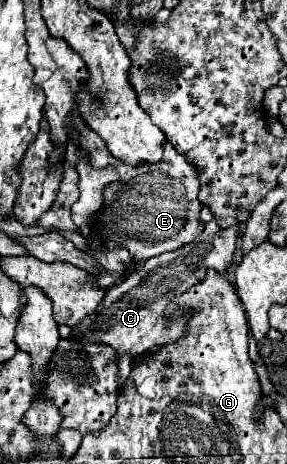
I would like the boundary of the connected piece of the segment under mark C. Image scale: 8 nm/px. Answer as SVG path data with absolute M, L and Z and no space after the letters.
M212 220L204 226L202 234L194 238L194 242L138 264L136 272L132 272L126 280L106 292L102 304L98 304L98 308L90 316L86 316L86 320L72 326L70 338L84 344L108 344L114 348L114 352L118 352L118 356L130 354L132 358L152 350L154 346L164 346L178 340L178 336L182 336L184 332L186 316L178 316L170 326L166 326L162 314L168 300L186 292L190 284L198 284L206 276L208 268L226 272L236 252L238 230L238 226L222 230L216 220Z

